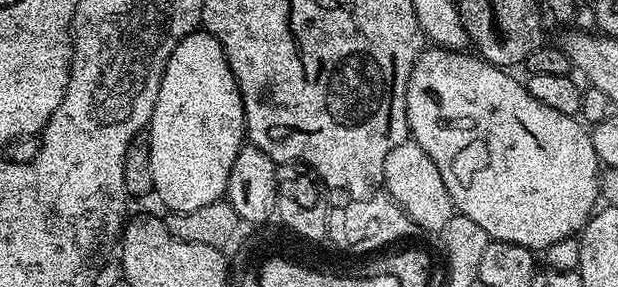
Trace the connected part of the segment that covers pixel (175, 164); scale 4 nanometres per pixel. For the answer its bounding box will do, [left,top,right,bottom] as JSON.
[149,28,245,212]

